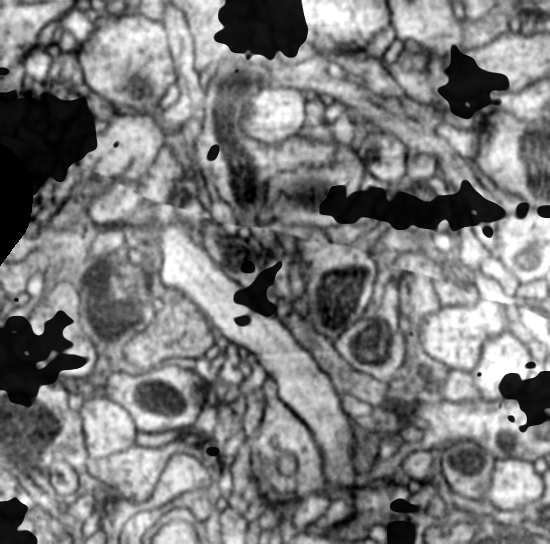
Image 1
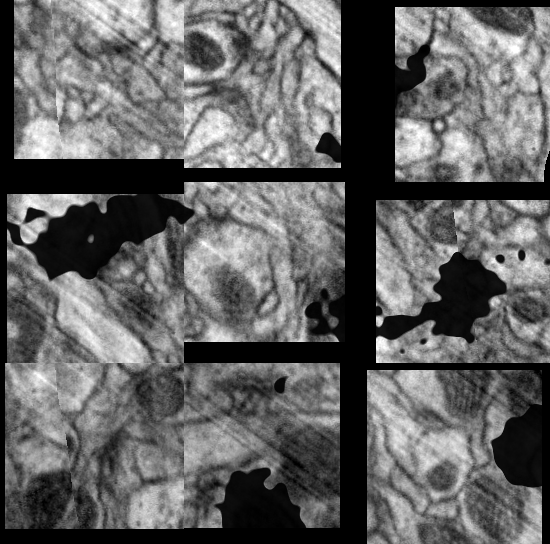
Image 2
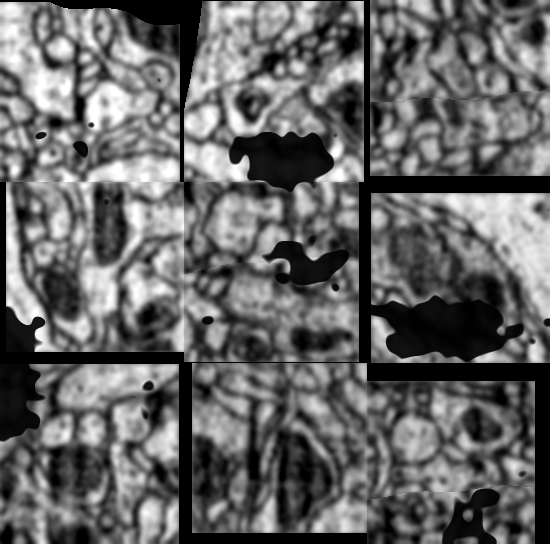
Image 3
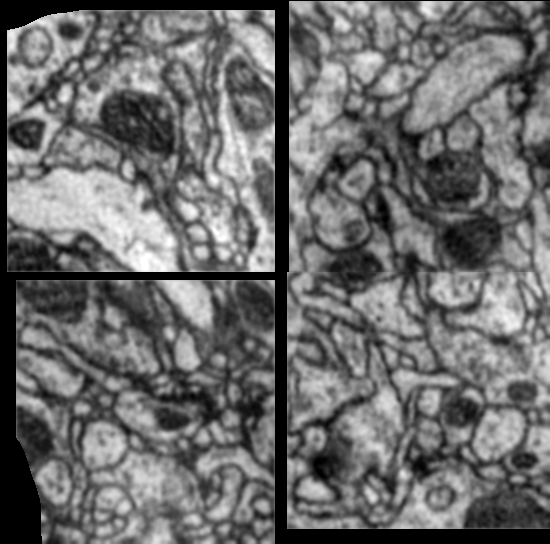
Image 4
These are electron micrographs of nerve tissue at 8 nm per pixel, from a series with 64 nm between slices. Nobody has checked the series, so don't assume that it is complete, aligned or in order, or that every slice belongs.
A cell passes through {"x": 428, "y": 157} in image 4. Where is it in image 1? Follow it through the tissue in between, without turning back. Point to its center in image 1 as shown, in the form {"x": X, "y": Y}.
{"x": 383, "y": 154}

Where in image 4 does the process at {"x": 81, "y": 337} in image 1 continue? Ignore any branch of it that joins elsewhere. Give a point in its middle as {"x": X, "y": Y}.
{"x": 56, "y": 375}

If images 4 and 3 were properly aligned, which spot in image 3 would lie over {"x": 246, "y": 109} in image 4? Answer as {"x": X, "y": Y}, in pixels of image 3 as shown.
{"x": 295, "y": 477}

